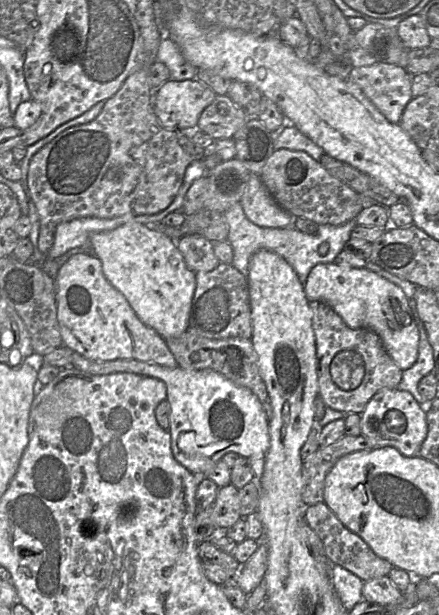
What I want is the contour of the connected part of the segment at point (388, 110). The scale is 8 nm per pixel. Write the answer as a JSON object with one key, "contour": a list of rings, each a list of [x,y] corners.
{"contour":[[[377,62],[354,67],[348,80],[362,90],[389,122],[399,124],[406,105],[413,98],[412,76],[398,65]]]}

